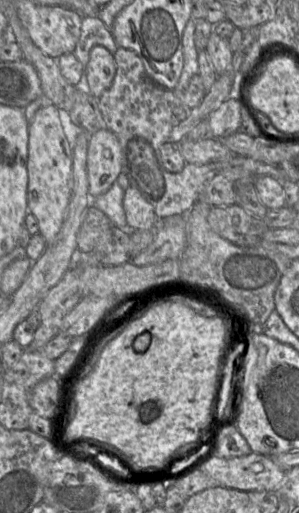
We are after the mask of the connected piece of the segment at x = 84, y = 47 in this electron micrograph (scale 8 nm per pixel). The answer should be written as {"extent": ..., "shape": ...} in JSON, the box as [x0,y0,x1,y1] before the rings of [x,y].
{"extent":[73,17,118,68],"shape":[[[83,17],[81,34],[73,54],[84,68],[89,61],[90,50],[96,45],[105,47],[112,54],[118,49],[110,28],[102,20],[98,17]]]}

